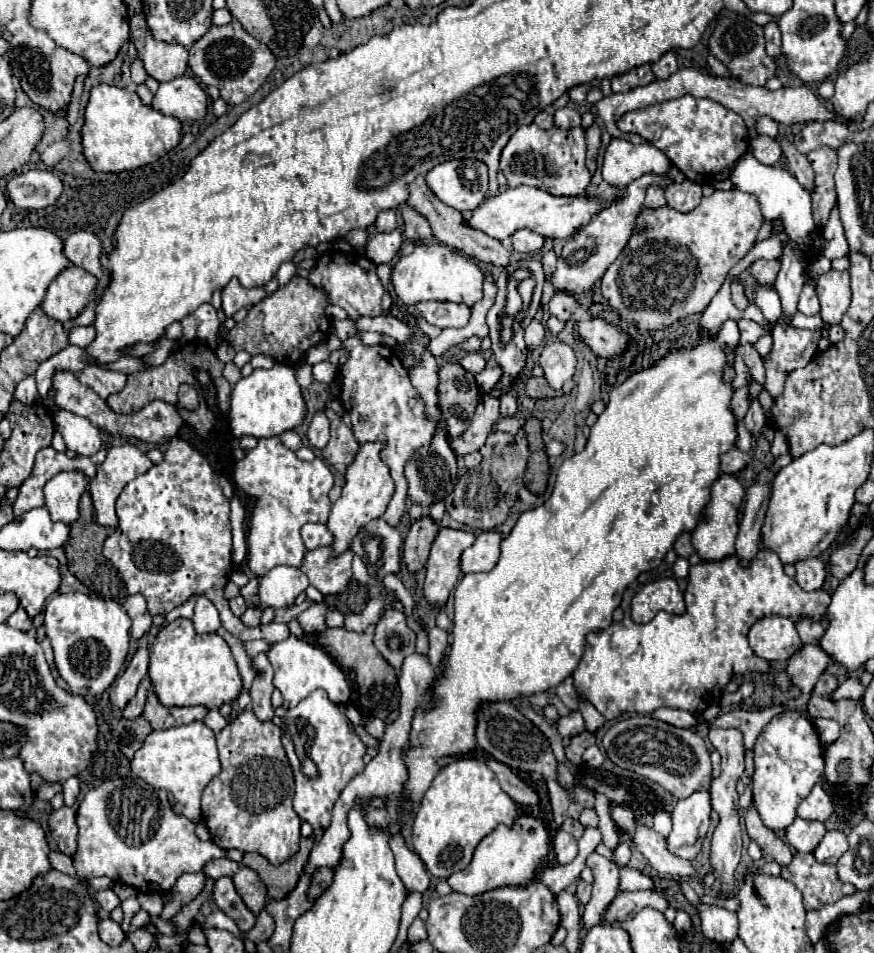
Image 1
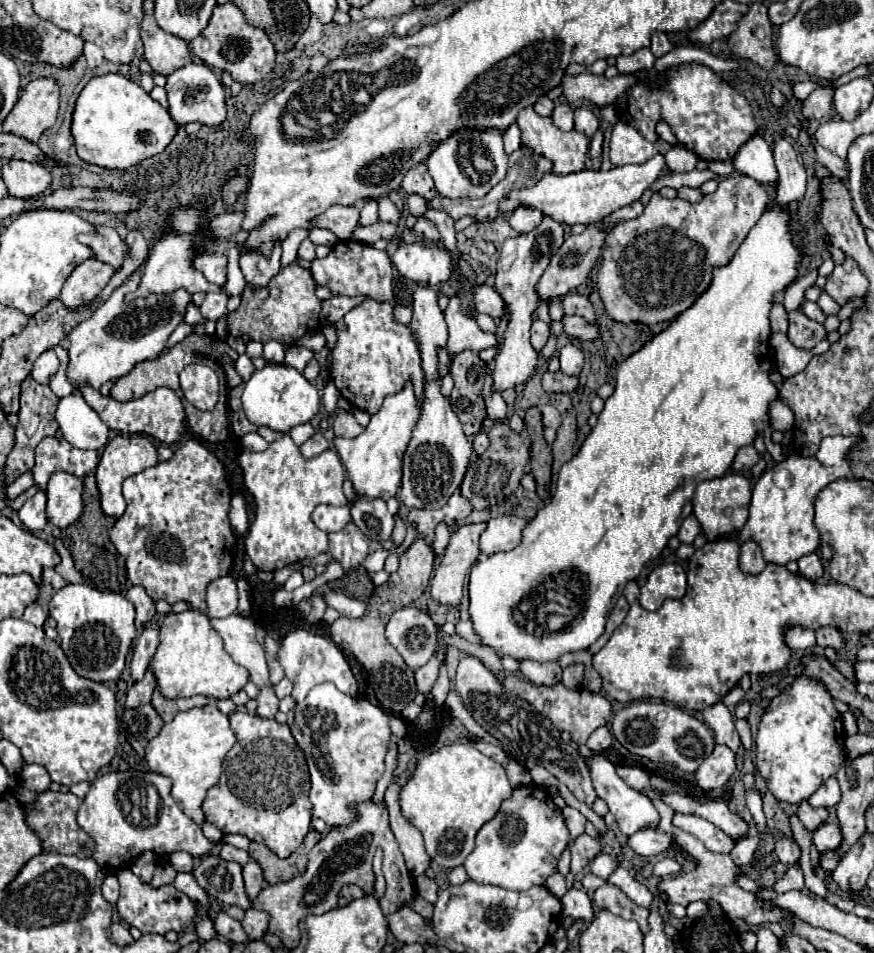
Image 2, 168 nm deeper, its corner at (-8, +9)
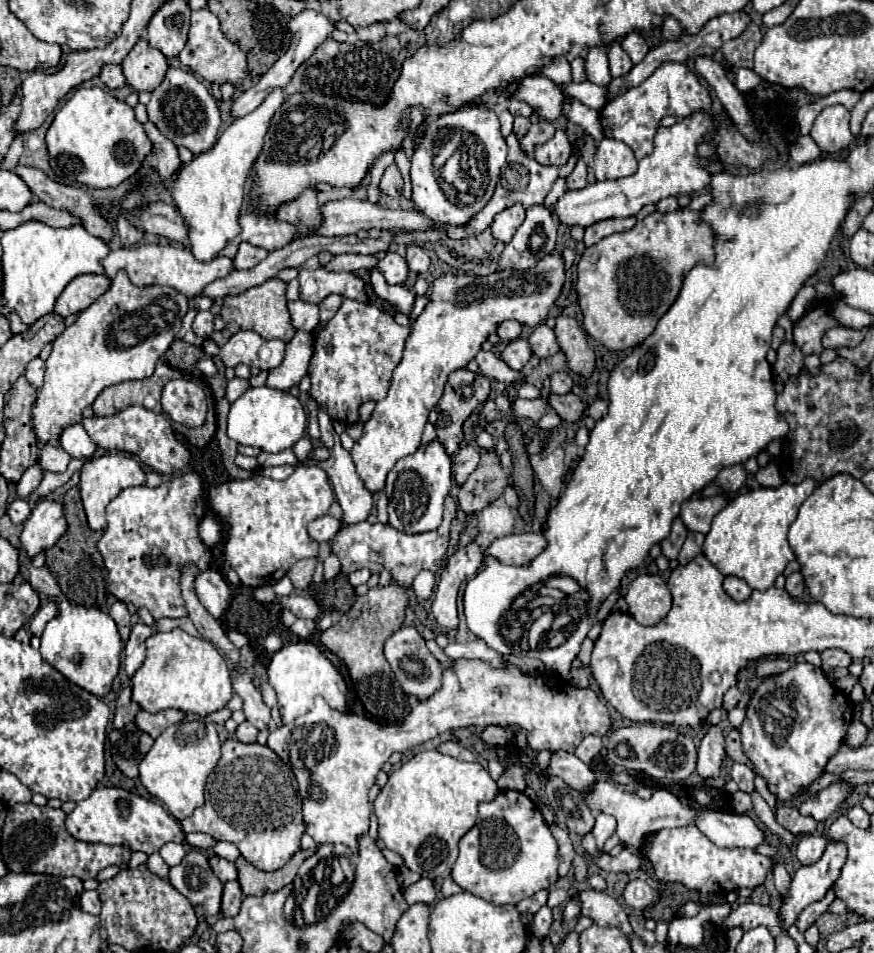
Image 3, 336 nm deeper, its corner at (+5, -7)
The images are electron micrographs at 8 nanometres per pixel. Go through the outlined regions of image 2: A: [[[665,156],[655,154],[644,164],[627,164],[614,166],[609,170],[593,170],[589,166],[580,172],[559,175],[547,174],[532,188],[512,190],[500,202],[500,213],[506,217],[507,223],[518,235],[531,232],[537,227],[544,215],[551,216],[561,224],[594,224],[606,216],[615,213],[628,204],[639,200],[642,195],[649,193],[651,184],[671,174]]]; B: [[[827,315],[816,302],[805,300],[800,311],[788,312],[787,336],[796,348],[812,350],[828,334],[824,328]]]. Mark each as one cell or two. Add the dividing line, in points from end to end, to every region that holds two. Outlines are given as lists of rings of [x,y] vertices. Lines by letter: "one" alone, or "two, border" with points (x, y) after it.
A: two, border (543, 215), (536, 207), (518, 206), (507, 217)
B: two, border (800, 310), (804, 315), (823, 324)

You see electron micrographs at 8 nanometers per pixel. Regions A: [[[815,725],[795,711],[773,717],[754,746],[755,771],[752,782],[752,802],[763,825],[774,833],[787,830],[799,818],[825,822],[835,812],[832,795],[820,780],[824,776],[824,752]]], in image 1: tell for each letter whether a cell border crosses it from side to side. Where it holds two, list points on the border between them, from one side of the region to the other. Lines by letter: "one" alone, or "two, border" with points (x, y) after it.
A: two, border (819, 782), (810, 789), (796, 806), (795, 814), (797, 816)

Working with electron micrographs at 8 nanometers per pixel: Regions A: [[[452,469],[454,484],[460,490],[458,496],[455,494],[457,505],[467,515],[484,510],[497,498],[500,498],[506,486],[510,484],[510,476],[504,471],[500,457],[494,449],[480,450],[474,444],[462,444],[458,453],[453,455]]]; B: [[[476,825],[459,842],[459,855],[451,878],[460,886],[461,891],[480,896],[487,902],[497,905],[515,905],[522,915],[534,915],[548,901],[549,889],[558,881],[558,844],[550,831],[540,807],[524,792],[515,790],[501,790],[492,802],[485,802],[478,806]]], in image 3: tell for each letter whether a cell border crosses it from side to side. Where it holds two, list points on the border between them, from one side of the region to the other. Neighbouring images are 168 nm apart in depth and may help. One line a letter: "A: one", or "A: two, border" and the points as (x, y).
A: two, border (480, 450), (476, 467), (457, 486)
B: two, border (547, 889), (540, 889), (515, 905)

